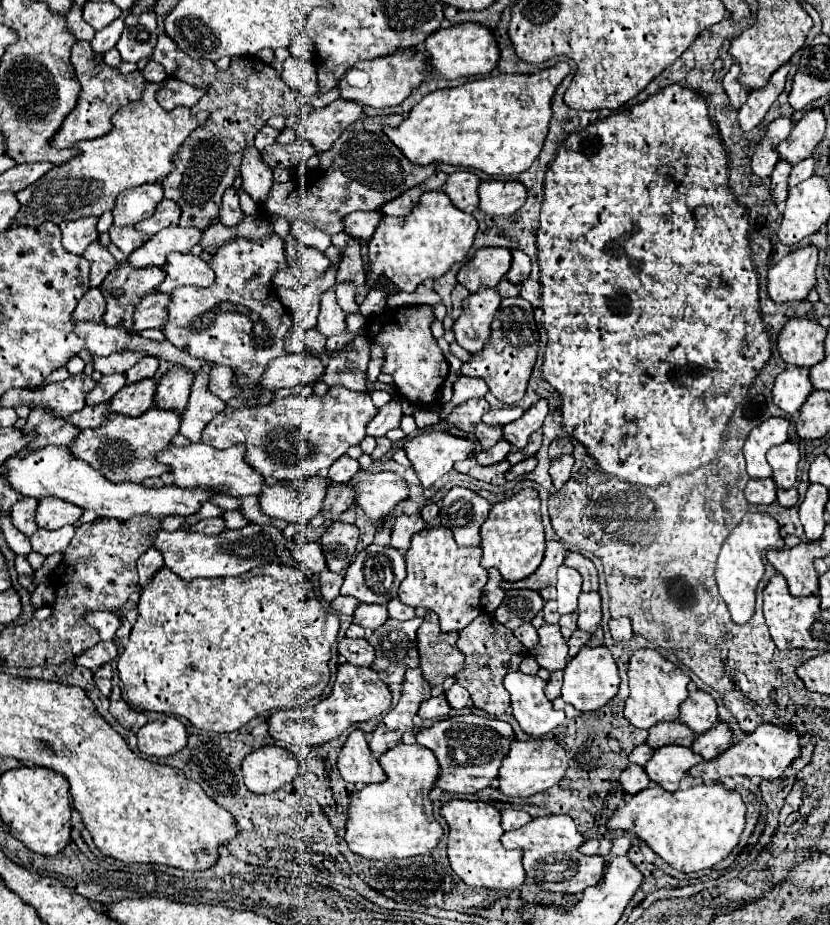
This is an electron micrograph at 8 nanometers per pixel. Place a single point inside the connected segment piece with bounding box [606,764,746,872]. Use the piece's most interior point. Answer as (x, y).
(693, 829)

